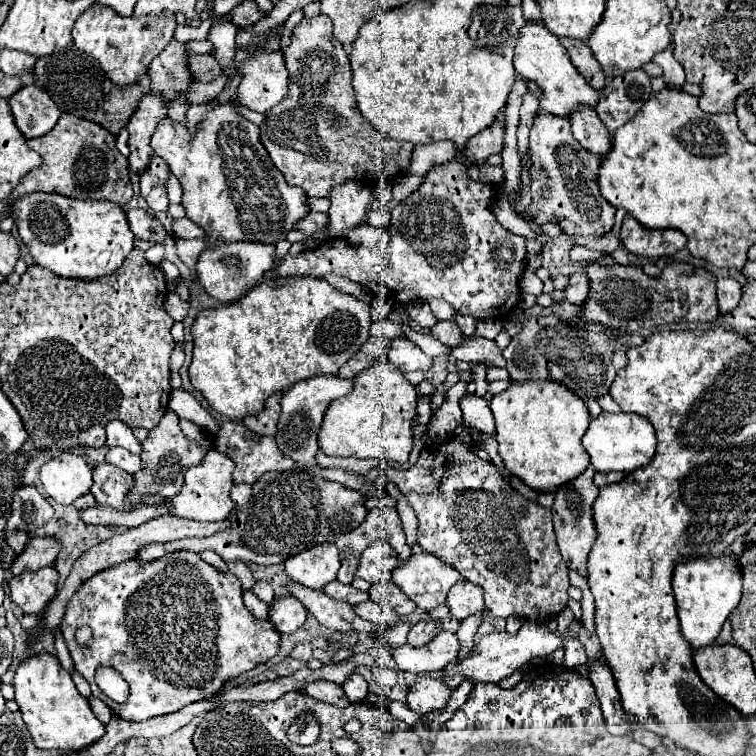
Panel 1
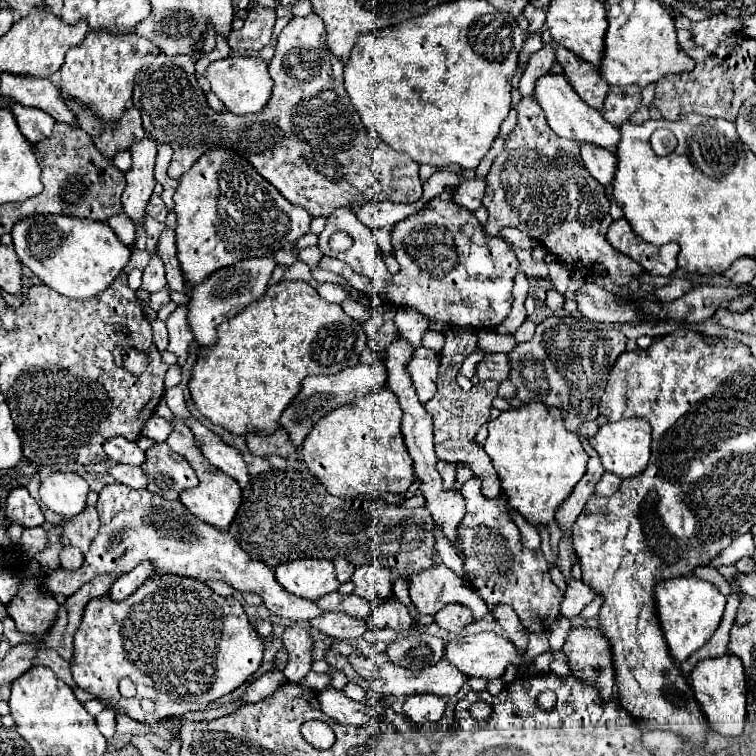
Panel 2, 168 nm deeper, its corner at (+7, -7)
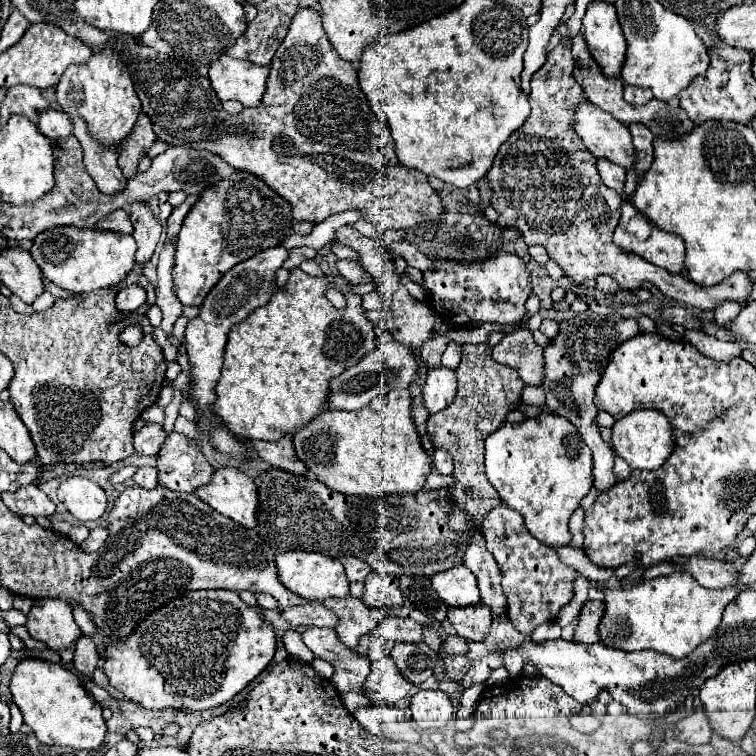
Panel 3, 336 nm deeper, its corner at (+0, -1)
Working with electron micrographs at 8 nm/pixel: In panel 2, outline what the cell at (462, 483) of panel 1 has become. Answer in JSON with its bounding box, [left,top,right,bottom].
[454,476,562,634]

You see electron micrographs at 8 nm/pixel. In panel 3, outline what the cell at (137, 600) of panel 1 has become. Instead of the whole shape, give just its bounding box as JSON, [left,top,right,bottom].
[103,590,275,712]

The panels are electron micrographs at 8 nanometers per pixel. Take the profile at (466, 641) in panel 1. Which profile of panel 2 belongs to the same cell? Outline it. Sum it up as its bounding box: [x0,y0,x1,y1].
[410,564,488,622]

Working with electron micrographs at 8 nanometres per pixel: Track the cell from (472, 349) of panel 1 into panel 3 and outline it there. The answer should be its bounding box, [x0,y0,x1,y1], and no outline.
[493,328,545,386]

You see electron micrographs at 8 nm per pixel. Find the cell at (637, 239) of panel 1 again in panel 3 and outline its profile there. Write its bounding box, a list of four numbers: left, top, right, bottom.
[613,202,683,274]

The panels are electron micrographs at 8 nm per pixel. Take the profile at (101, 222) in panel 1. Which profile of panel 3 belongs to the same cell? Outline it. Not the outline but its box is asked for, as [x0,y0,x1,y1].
[33,228,135,294]

